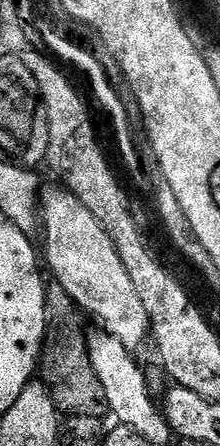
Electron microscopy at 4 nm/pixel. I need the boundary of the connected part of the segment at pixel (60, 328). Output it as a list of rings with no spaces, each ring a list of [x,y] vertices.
[[[49,281],[45,285],[44,295],[46,296],[48,330],[44,334],[44,348],[40,352],[39,377],[48,387],[50,396],[61,415],[68,418],[94,416],[101,420],[107,419],[110,411],[106,391],[103,390],[102,383],[98,381],[94,364],[90,364],[89,331],[84,330],[84,321],[86,321],[84,311],[70,296],[70,292],[62,288],[60,282]]]

